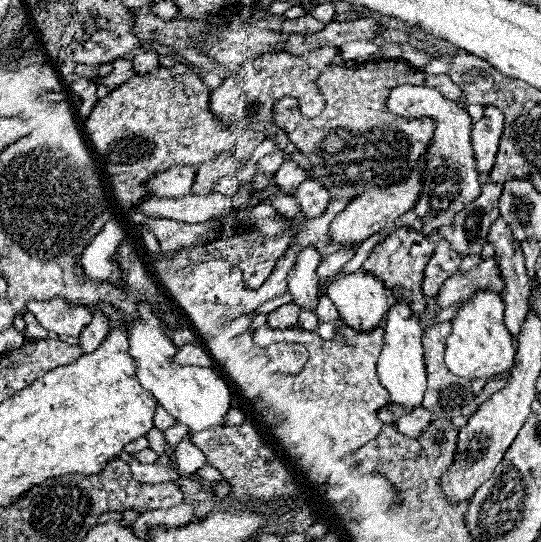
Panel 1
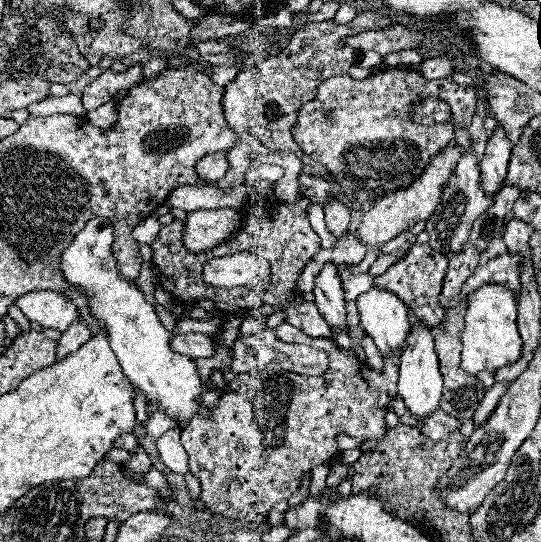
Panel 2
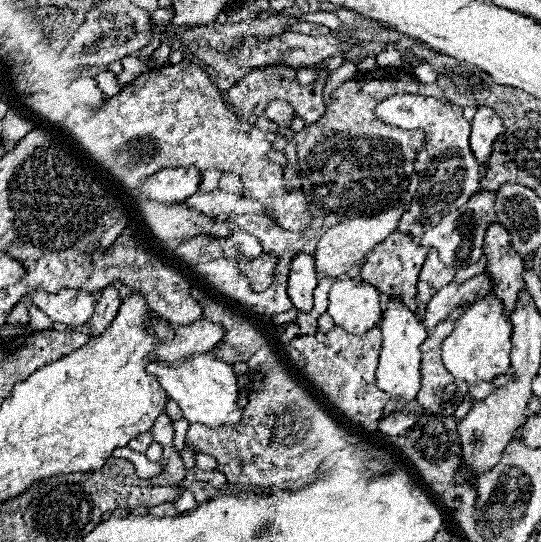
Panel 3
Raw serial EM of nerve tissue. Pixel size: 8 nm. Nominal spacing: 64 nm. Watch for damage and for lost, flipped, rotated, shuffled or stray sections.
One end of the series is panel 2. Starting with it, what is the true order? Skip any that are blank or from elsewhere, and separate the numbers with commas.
2, 1, 3

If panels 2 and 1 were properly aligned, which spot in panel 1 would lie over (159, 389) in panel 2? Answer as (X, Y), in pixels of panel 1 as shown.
(171, 396)

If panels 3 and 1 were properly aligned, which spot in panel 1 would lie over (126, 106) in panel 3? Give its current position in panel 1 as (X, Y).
(120, 104)

